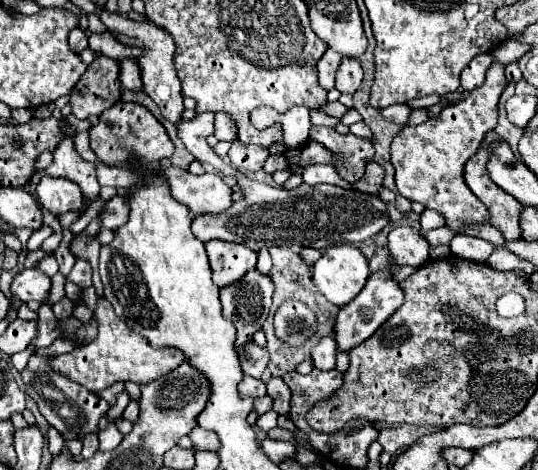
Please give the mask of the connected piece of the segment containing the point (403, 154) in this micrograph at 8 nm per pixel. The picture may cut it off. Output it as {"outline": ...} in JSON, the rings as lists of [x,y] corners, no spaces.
{"outline":[[[493,63],[489,67],[489,71],[485,73],[485,83],[481,87],[473,89],[465,101],[461,101],[453,107],[443,107],[437,117],[431,117],[417,127],[403,127],[391,143],[391,163],[395,167],[397,191],[411,201],[423,203],[423,207],[445,213],[447,225],[455,233],[459,233],[463,229],[463,225],[467,225],[467,223],[485,223],[485,205],[481,205],[481,201],[477,201],[477,197],[465,185],[463,167],[477,153],[483,137],[497,127],[497,103],[499,103],[499,97],[501,97],[505,85],[507,85],[507,79],[503,73],[503,65]]]}

